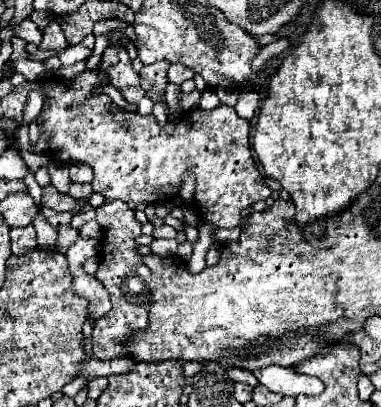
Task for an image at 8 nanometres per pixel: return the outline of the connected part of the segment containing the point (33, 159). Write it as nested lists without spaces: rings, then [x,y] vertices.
[[[20,152],[21,157],[26,162],[26,166],[36,172],[40,166],[46,166],[48,164],[48,156],[38,156],[38,154],[32,154],[32,152]]]

